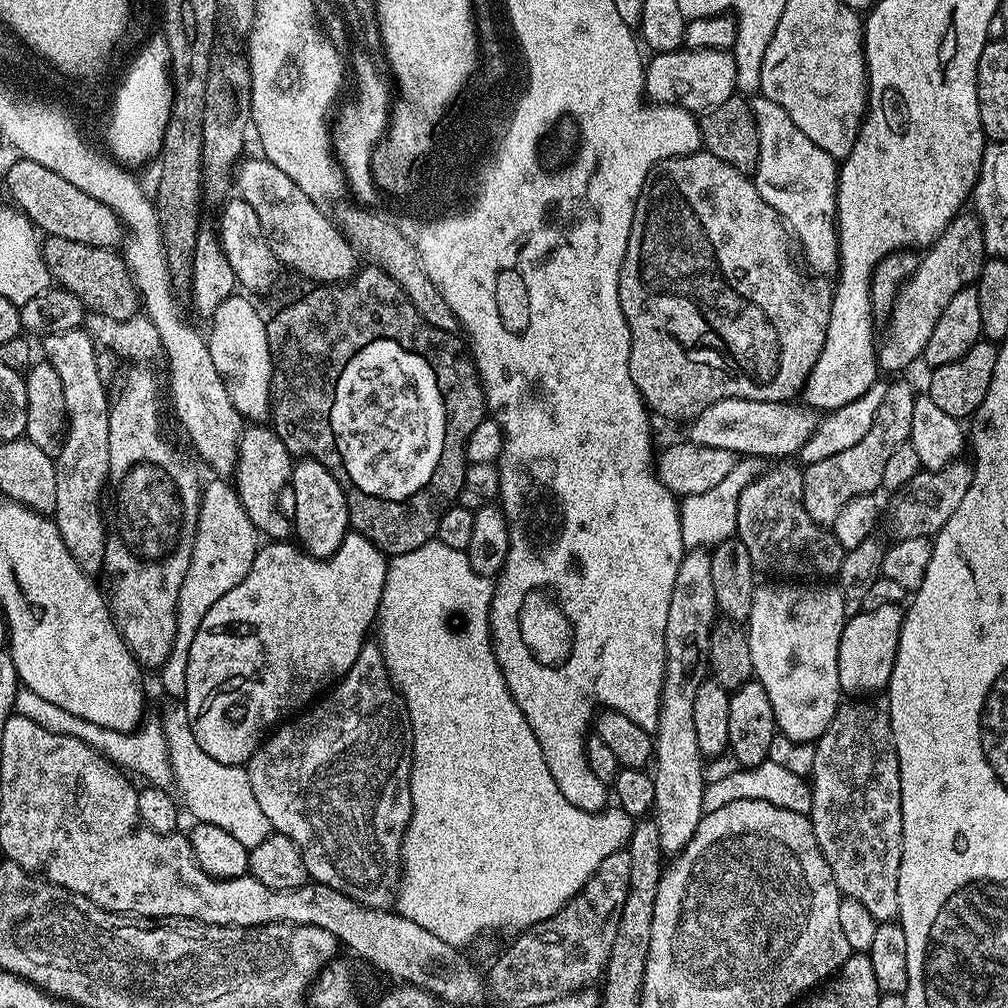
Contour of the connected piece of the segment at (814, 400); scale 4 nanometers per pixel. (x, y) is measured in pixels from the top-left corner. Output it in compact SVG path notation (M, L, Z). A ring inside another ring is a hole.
M840 308L832 312L828 319L826 342L820 355L820 363L814 366L804 383L802 400L809 409L820 414L827 414L862 398L869 385L856 384L856 344L864 344L872 336L874 317L872 308Z

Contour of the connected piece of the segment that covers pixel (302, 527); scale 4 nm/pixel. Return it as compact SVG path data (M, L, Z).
M300 458L295 461L290 477L290 492L292 488L292 512L290 511L290 523L294 529L295 539L299 547L309 556L315 556L317 560L327 560L342 546L344 537L350 531L348 522L348 498L344 494L344 487L334 478L334 474L326 465L321 464L315 458Z

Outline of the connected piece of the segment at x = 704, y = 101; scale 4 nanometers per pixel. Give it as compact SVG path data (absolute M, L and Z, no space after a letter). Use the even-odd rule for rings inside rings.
M719 48L657 52L647 61L644 88L653 101L703 114L726 102L737 91L733 53Z

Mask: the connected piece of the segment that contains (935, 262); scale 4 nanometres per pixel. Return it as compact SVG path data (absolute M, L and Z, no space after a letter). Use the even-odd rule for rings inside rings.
M961 211L946 226L946 230L920 256L920 265L916 272L898 294L896 305L892 307L892 319L887 321L888 341L880 348L880 364L892 374L900 374L903 368L919 361L926 350L926 342L930 342L930 334L934 334L934 326L938 326L938 318L942 318L942 310L946 310L950 298L958 294L958 290L975 285L980 279L980 271L984 265L984 234L979 216L971 211Z

